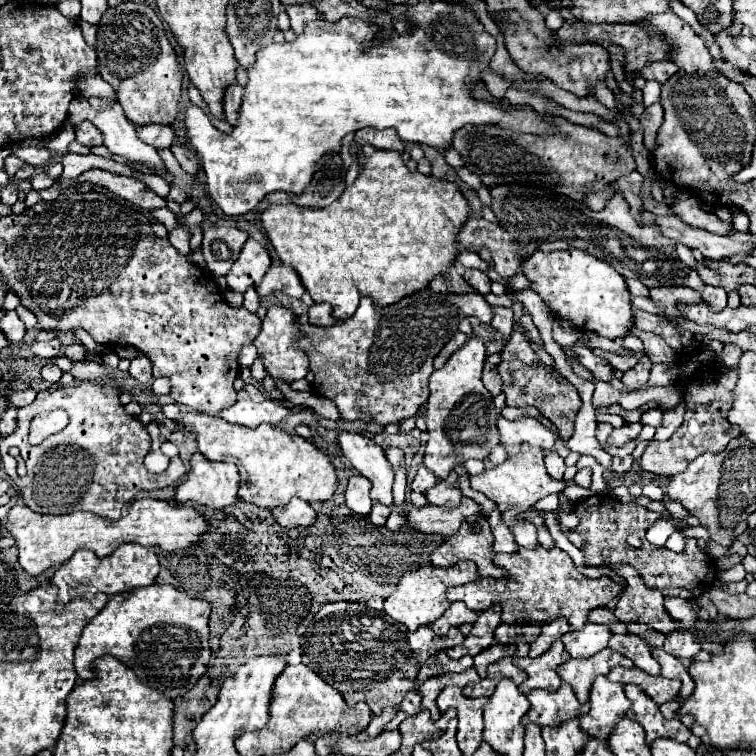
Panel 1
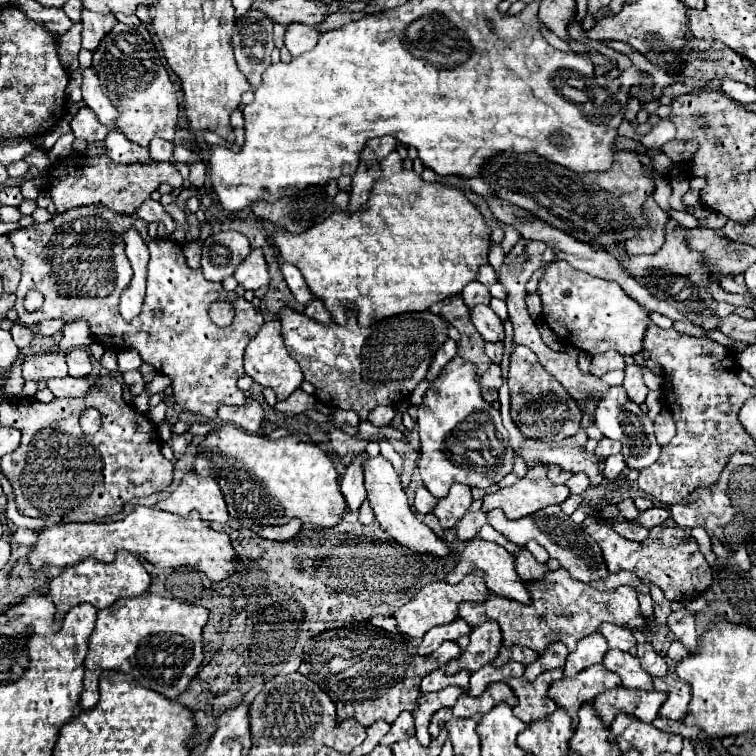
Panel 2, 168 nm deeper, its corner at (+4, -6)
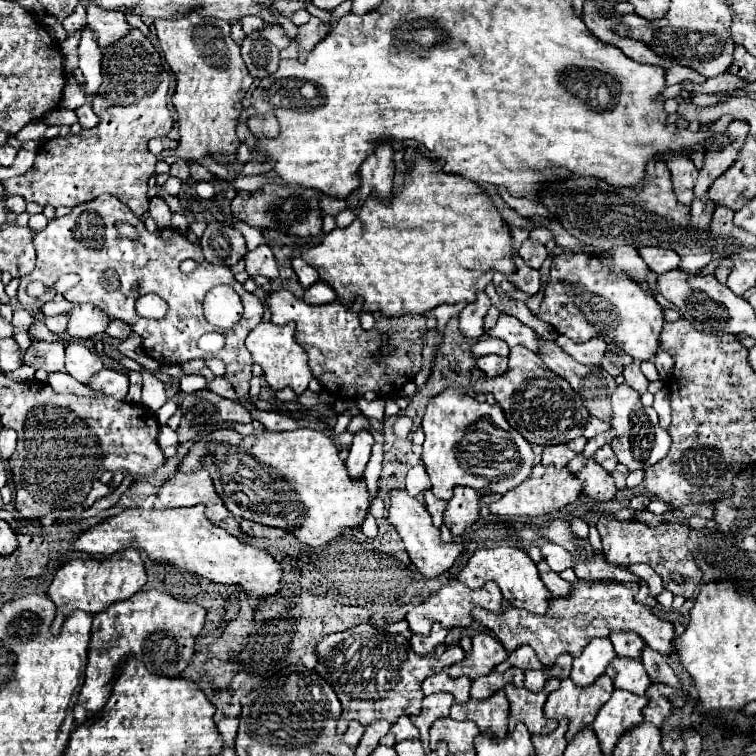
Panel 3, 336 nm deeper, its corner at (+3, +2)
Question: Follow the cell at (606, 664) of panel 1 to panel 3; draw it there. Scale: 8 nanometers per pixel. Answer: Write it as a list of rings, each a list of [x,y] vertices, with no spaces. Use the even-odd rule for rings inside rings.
[[[603,674],[595,682],[595,686],[587,686],[585,690],[573,686],[573,682],[567,678],[561,682],[559,690],[549,694],[543,708],[545,718],[553,718],[553,720],[567,718],[569,720],[567,740],[571,742],[575,734],[579,734],[585,726],[593,724],[599,708],[611,698],[613,690],[615,690],[613,682],[609,682],[607,674]]]

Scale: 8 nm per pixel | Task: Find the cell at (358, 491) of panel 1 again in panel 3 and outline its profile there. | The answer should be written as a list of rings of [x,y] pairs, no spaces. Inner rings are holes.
[[[361,430],[353,436],[353,444],[349,448],[349,456],[345,460],[347,470],[351,478],[361,478],[365,472],[365,466],[371,456],[371,446],[373,446],[373,436],[367,430]]]

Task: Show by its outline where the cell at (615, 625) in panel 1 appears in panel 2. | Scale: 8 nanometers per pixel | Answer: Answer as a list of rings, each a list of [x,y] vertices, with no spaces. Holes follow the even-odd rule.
[[[602,624],[600,634],[604,634],[610,648],[618,648],[618,650],[628,652],[636,646],[636,638],[632,636],[632,632],[628,628],[622,628],[616,624]]]

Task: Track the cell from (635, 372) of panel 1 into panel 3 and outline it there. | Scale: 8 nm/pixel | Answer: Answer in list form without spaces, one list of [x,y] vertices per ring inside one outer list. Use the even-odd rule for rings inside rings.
[[[637,360],[631,362],[631,364],[623,370],[623,376],[625,376],[625,382],[627,382],[635,392],[645,394],[645,392],[647,392],[647,384],[649,384],[649,380],[641,374],[639,364],[641,364],[641,362],[637,362]]]

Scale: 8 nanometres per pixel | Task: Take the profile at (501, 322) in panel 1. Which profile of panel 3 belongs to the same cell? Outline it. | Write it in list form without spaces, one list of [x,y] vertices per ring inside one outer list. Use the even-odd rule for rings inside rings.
[[[483,336],[479,338],[479,342],[475,342],[471,346],[471,354],[475,358],[481,358],[481,356],[487,356],[487,354],[499,354],[499,356],[507,356],[509,354],[509,346],[497,338],[491,338],[491,336]]]

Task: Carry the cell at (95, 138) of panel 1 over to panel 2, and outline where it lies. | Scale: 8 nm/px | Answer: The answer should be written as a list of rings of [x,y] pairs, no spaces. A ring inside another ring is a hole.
[[[86,106],[76,112],[70,126],[72,126],[72,134],[76,138],[86,140],[88,144],[102,142],[106,138],[106,134],[108,134],[108,130],[104,130],[104,126],[100,126],[100,122],[96,122],[96,116]]]

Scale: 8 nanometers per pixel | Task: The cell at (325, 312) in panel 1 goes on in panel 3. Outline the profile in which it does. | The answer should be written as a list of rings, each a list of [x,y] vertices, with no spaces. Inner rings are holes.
[[[319,280],[319,282],[315,282],[311,288],[307,288],[307,290],[305,290],[305,296],[303,296],[303,300],[305,300],[307,304],[329,304],[329,302],[333,302],[335,298],[337,298],[335,290],[333,290],[331,286],[327,286],[323,280]]]

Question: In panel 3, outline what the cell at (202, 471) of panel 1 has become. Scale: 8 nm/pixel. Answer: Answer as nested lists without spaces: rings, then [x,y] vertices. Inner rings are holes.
[[[197,470],[191,474],[177,472],[171,476],[157,492],[155,510],[165,510],[165,508],[181,508],[181,506],[195,506],[195,504],[205,504],[205,516],[213,522],[219,524],[221,520],[229,518],[229,510],[221,502],[221,498],[213,490],[213,482],[209,478],[207,470]]]

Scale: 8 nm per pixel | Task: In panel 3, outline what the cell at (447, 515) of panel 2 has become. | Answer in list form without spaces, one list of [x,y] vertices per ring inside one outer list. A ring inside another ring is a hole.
[[[459,486],[455,490],[445,512],[445,526],[453,536],[461,536],[473,522],[479,520],[479,498],[481,496],[473,488]]]

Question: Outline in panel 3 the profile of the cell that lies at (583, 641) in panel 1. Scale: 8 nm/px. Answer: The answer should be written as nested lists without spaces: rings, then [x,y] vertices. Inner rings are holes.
[[[595,638],[585,646],[579,658],[573,660],[573,670],[571,670],[571,680],[575,686],[591,686],[601,674],[605,674],[605,668],[609,662],[617,658],[613,644],[609,638]]]

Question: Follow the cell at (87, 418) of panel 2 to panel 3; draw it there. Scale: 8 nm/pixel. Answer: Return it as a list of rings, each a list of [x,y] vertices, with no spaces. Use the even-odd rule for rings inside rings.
[[[103,368],[101,374],[97,374],[97,378],[89,384],[89,388],[99,390],[117,400],[125,400],[127,390],[129,390],[129,376],[127,376],[127,372],[123,374],[123,372],[111,370],[111,368]]]

